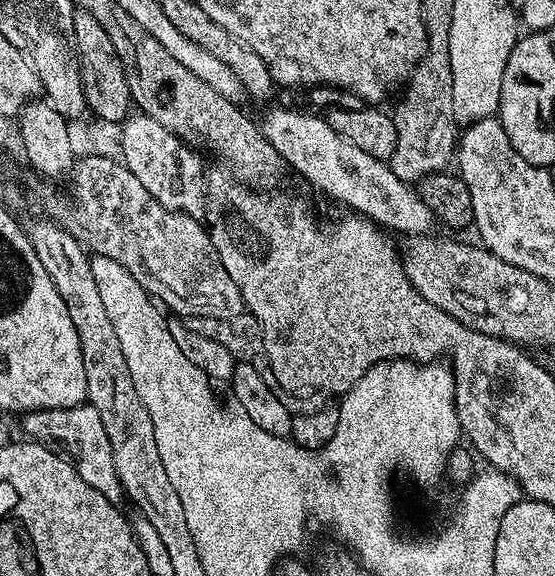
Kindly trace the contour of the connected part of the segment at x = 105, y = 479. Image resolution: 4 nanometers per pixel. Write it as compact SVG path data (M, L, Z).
M83 402L71 408L45 408L25 413L21 417L22 428L35 444L43 444L53 448L55 452L66 457L73 464L76 474L88 482L104 498L115 502L123 499L122 482L116 472L112 458L112 442L108 442L108 430L104 430L104 422L100 414L89 402Z

